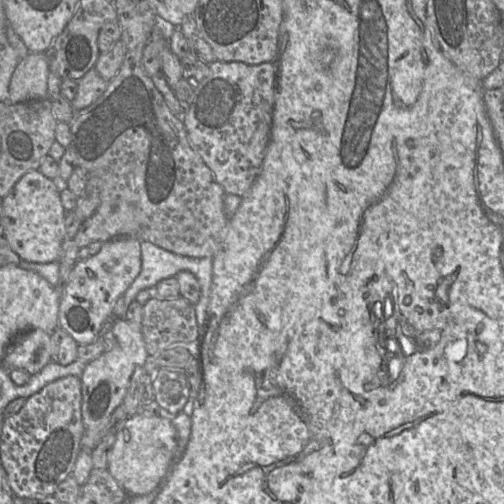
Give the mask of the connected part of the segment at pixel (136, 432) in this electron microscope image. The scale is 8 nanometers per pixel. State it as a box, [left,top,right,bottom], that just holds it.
[107,413,176,495]

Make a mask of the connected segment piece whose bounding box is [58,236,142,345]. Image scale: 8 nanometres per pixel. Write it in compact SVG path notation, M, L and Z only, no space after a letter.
M134 236L104 242L101 250L78 260L67 285L60 292L58 327L71 335L79 345L93 343L113 308L141 271L141 242Z

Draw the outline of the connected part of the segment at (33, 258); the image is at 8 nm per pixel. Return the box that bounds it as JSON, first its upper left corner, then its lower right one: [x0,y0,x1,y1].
[2,169,67,263]

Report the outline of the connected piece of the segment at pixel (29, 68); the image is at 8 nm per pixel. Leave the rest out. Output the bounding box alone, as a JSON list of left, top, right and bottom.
[9,53,50,104]

